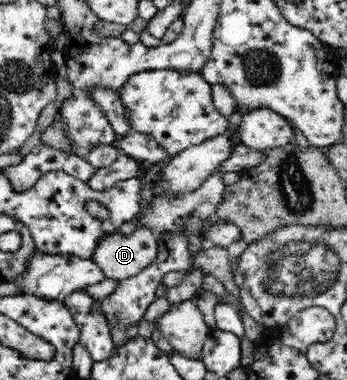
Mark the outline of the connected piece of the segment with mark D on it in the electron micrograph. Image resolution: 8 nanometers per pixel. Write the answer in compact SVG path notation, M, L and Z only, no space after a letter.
M139 227L131 235L123 235L118 231L107 234L106 238L99 239L96 253L91 257L98 267L102 268L106 278L115 281L130 279L138 275L143 269L149 267L158 259L159 248L154 233L146 227Z

